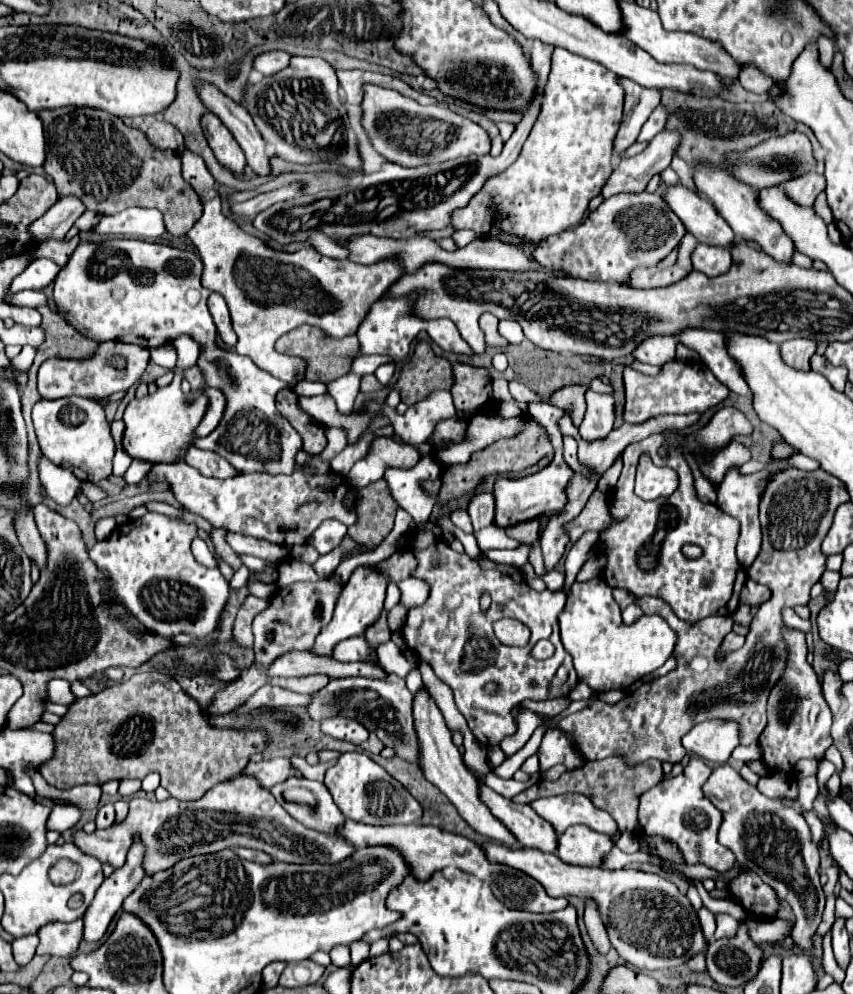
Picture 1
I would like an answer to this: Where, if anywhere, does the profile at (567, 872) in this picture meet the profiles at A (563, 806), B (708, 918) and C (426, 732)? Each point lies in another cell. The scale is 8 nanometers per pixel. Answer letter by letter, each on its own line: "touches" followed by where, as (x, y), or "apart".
A: apart
B: touches (702, 928)
C: touches (503, 844)

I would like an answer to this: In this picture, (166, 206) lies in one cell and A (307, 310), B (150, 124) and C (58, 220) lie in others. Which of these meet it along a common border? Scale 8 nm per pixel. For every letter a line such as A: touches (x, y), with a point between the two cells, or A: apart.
A: touches (194, 190)
B: touches (147, 138)
C: touches (76, 198)

